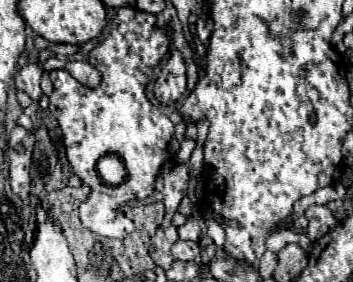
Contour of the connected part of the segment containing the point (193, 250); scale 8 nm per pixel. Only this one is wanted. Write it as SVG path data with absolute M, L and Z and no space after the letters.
M175 241L173 243L173 249L171 249L171 255L173 259L179 259L179 261L193 261L197 255L199 255L199 245L193 243L193 241Z

